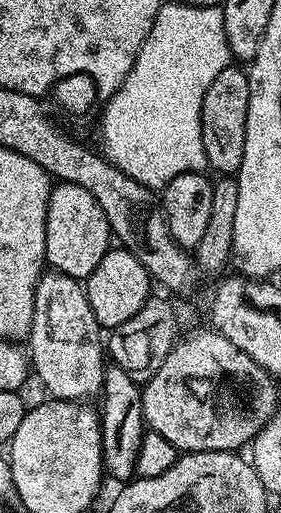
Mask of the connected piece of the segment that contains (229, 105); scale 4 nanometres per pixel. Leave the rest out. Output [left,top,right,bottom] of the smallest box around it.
[203,67,251,174]

